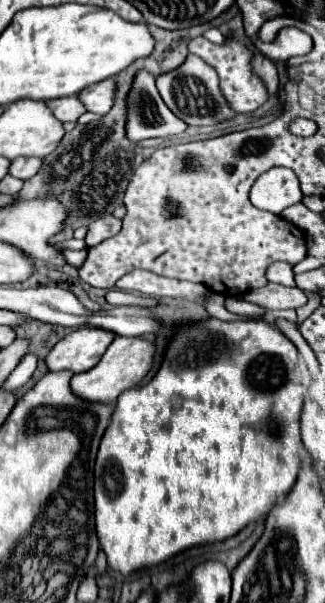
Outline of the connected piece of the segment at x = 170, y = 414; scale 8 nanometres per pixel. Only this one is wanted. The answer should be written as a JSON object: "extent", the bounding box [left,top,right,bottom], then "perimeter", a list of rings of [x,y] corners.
{"extent":[94,318,304,576],"perimeter":[[[210,318],[200,324],[178,328],[156,376],[146,386],[132,388],[120,394],[120,398],[116,400],[112,422],[100,442],[96,468],[94,468],[94,500],[96,500],[94,516],[96,516],[98,542],[106,554],[108,566],[128,576],[140,568],[156,566],[184,552],[190,546],[202,546],[202,544],[212,544],[212,542],[222,542],[226,538],[232,538],[250,522],[264,518],[270,512],[270,508],[292,490],[298,478],[300,454],[304,452],[304,444],[300,438],[302,404],[304,404],[304,386],[300,382],[298,350],[280,330],[272,328],[264,320],[220,322],[216,318]]]}

